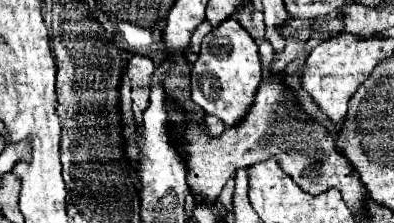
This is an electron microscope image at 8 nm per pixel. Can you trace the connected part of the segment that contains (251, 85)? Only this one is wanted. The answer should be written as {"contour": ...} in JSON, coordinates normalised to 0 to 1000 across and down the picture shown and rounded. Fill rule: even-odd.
{"contour":[[[586,76],[515,166],[510,238],[485,291],[485,444],[520,507],[546,516],[576,570],[607,552],[637,480],[637,444],[665,363],[657,215],[642,170]]]}

